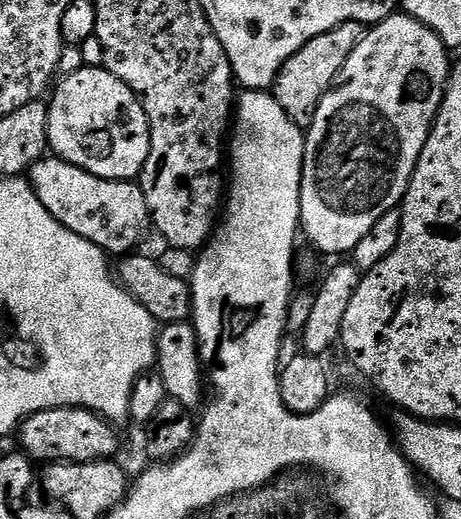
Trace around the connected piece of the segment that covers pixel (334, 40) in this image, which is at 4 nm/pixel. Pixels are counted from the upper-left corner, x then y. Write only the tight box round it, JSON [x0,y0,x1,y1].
[270,23,365,125]

